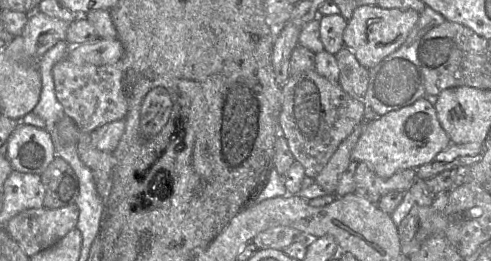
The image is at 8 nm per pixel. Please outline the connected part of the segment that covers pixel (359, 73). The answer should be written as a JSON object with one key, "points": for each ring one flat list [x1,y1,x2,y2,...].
{"points":[[343,46,336,54,339,68,338,83,350,96,363,99,369,83,369,69,362,66,355,54,347,46]]}

